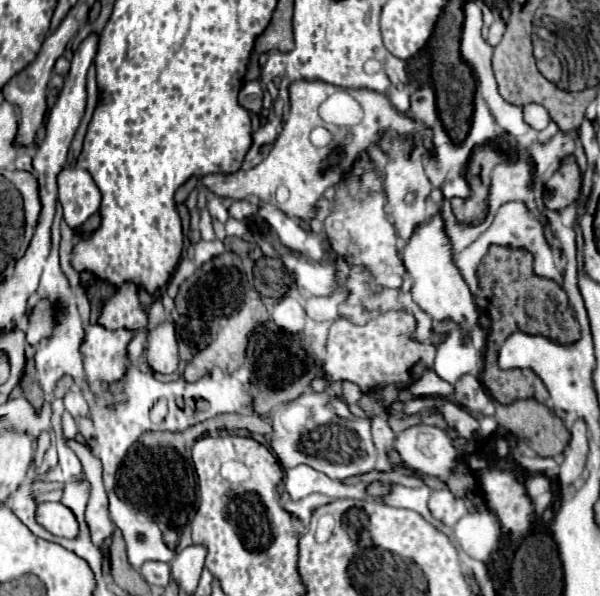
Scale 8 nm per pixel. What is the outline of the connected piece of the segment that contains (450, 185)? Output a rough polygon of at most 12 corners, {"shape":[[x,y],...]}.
{"shape":[[464,177],[448,181],[442,193],[446,199],[470,195]]}

